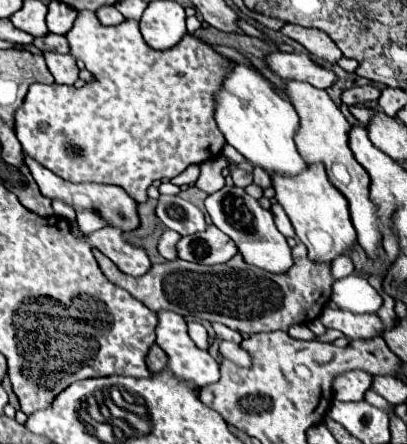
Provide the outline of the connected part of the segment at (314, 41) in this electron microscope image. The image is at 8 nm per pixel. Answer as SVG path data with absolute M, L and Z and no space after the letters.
M284 25L280 29L282 35L298 41L300 45L304 45L312 55L316 55L318 59L336 65L344 55L340 53L340 49L336 47L336 43L320 29L308 29L302 25Z

